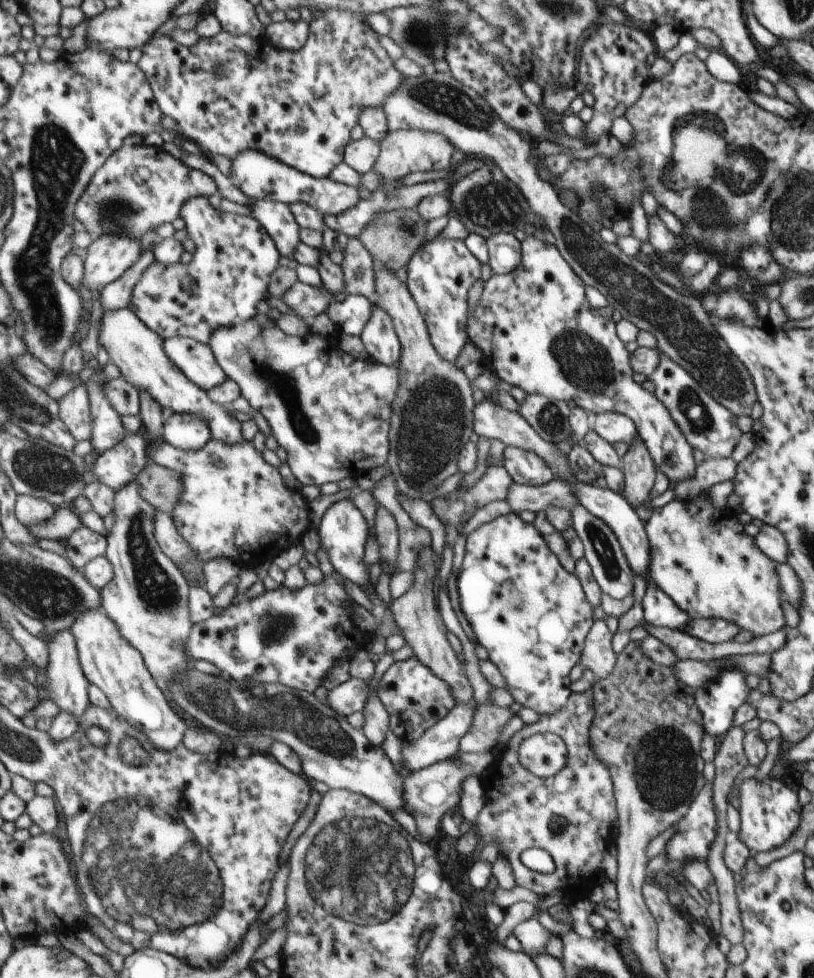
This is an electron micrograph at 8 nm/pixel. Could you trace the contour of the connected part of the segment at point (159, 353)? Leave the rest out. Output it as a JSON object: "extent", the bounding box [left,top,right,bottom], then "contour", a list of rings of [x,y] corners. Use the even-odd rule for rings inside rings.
{"extent":[98,307,244,444],"contour":[[[131,307],[118,308],[105,312],[98,326],[99,344],[110,354],[110,361],[115,363],[134,386],[152,394],[164,408],[172,408],[178,414],[196,414],[208,420],[213,432],[213,438],[226,444],[244,442],[244,425],[232,414],[228,404],[214,402],[207,390],[200,388],[167,352],[167,343],[163,335],[152,330],[146,322]]]}

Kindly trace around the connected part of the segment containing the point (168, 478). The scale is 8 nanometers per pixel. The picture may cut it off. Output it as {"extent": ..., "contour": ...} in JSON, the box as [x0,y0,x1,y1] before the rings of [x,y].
{"extent":[137,463,184,513],"contour":[[[150,463],[137,477],[140,490],[156,510],[172,513],[184,492],[184,474],[161,464]]]}

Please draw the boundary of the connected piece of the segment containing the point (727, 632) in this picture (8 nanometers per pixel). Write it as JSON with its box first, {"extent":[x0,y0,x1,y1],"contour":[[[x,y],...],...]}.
{"extent":[684,619,740,644],"contour":[[[691,619],[684,631],[704,642],[718,644],[733,641],[740,627],[722,619]]]}

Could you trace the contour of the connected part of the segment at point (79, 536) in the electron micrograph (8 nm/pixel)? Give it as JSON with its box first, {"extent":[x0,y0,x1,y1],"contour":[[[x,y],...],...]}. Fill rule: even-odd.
{"extent":[62,527,110,570],"contour":[[[88,527],[80,528],[74,536],[62,542],[70,560],[83,570],[98,557],[107,556],[110,548],[109,536],[103,536]]]}

